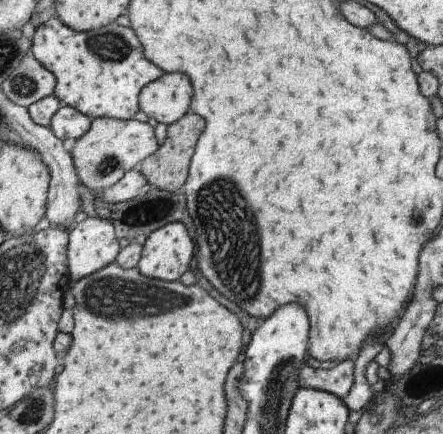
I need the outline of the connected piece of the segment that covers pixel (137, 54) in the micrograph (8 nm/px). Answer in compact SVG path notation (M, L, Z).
M49 19L35 28L30 52L36 61L54 76L53 96L62 105L71 106L90 119L112 117L120 120L132 119L137 108L137 96L146 84L160 78L160 70L142 56L142 48L130 28L122 28L115 22L88 31L68 28L59 19Z

